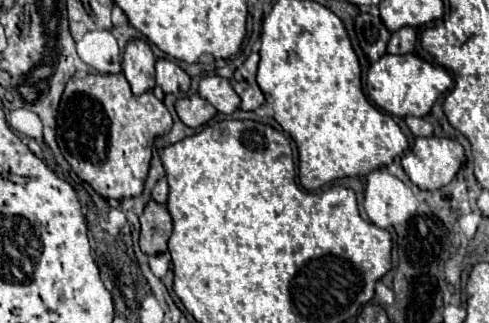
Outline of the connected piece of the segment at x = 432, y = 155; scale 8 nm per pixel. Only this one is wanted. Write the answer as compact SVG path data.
M418 137L412 151L402 157L402 167L420 189L440 189L458 173L464 149L448 137Z

